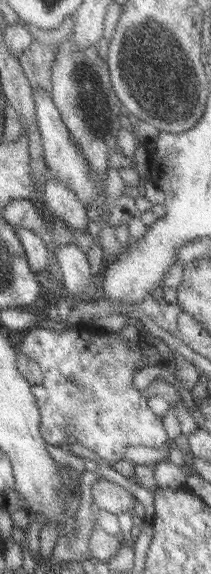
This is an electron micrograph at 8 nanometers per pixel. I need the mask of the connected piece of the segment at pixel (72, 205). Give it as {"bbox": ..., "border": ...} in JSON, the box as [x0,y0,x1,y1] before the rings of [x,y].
{"bbox":[42,176,87,233],"border":[[[52,176],[45,184],[42,198],[45,200],[44,208],[48,210],[50,217],[64,221],[76,233],[87,231],[87,209],[63,182]]]}

